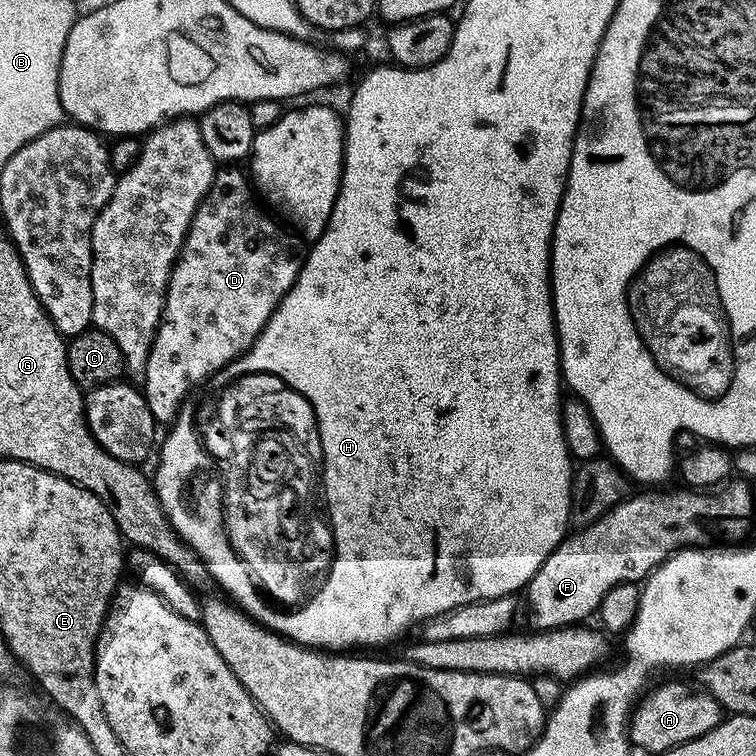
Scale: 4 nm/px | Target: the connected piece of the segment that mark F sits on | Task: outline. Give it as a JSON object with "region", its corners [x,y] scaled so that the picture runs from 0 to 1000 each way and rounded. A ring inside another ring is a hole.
{"region":[[[964,634],[956,644],[940,653],[931,648],[911,648],[905,643],[899,643],[896,651],[852,648],[848,649],[852,651],[848,656],[832,655],[829,661],[808,672],[796,685],[791,685],[791,690],[747,708],[698,771],[696,804],[700,804],[698,820],[704,824],[700,827],[708,835],[726,836],[730,831],[755,831],[766,827],[776,821],[772,820],[776,815],[787,816],[792,811],[796,791],[802,791],[808,778],[819,772],[840,774],[861,762],[866,751],[890,730],[898,730],[906,722],[925,721],[930,716],[926,713],[931,709],[931,698],[938,698],[944,708],[954,709],[958,713],[954,716],[983,716],[984,688],[995,683],[996,642],[988,634],[974,634]]]}

